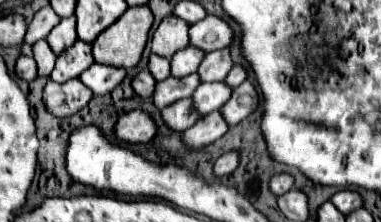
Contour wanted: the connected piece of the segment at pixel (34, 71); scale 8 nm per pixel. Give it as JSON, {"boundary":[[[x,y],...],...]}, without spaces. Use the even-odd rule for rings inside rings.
{"boundary":[[[20,55],[20,59],[16,61],[16,75],[24,81],[32,81],[38,77],[38,67],[36,61],[32,57],[24,57]]]}

